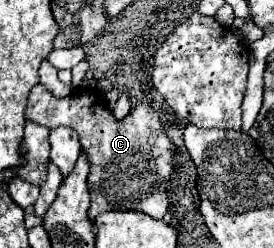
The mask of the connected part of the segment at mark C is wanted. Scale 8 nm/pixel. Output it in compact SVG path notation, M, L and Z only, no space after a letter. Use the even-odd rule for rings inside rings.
M37 84L29 96L27 120L47 128L69 126L79 134L83 152L89 158L87 184L91 194L91 222L109 210L137 210L151 218L163 218L169 212L167 186L175 172L175 156L179 154L179 148L167 136L151 100L137 102L123 120L117 120L105 104L103 92L91 86L75 88L69 96L59 98Z

